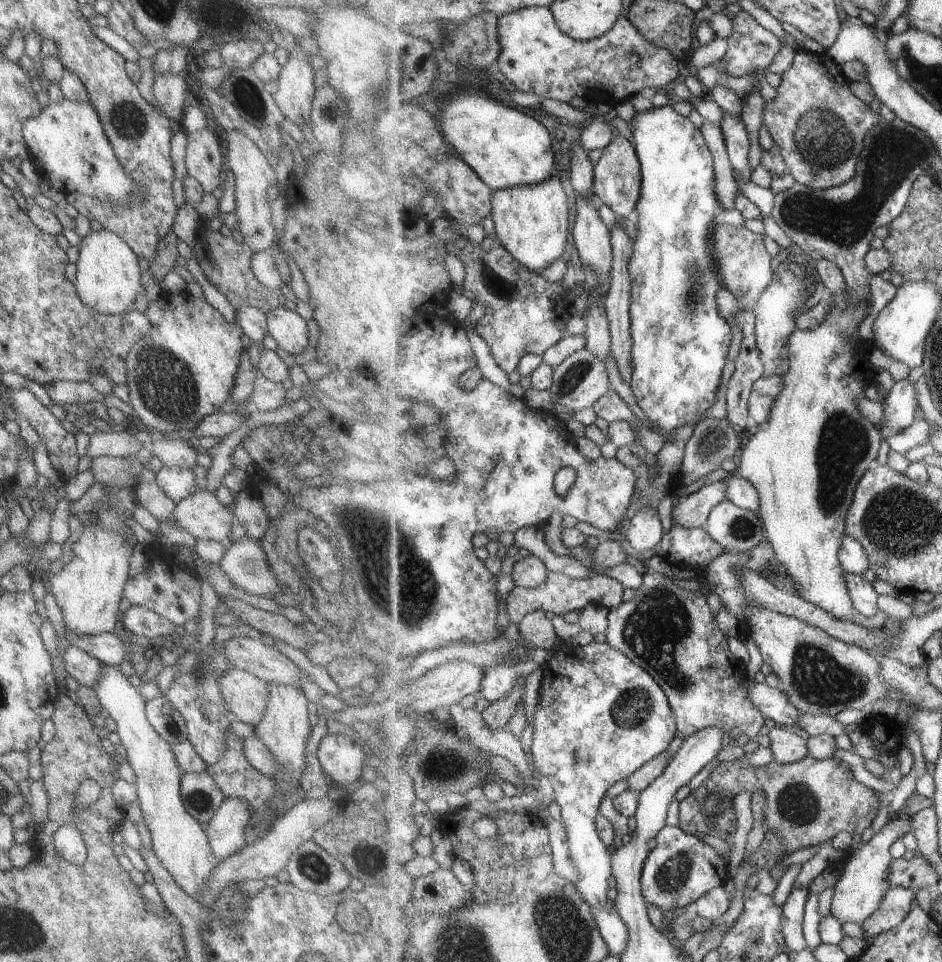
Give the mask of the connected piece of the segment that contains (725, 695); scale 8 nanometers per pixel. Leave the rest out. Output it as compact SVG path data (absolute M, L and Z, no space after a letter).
M641 569L641 574L642 585L636 590L634 598L610 610L609 627L603 639L649 671L666 692L678 724L677 738L686 739L707 726L719 728L728 740L741 734L749 739L755 738L767 720L755 707L746 686L747 662L736 659L731 653L729 639L719 628L716 614L709 608L707 595L699 590L691 591L677 586L670 574L657 574L646 569Z

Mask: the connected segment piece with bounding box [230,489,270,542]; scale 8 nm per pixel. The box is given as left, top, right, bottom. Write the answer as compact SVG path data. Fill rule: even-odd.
M245 489L236 494L235 502L230 508L234 522L243 527L247 538L257 542L270 523L263 508L264 505L259 500L251 498L248 490Z

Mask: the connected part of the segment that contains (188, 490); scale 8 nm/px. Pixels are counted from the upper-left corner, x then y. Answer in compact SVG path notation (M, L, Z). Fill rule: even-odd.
M161 466L155 472L154 482L173 504L177 504L181 498L186 498L197 490L194 480L192 470Z

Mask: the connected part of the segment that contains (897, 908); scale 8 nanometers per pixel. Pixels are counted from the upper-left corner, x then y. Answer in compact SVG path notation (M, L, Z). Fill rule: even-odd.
M891 888L879 910L863 923L863 930L867 932L866 938L874 940L879 934L895 929L895 926L904 922L917 902L915 895L915 890Z

